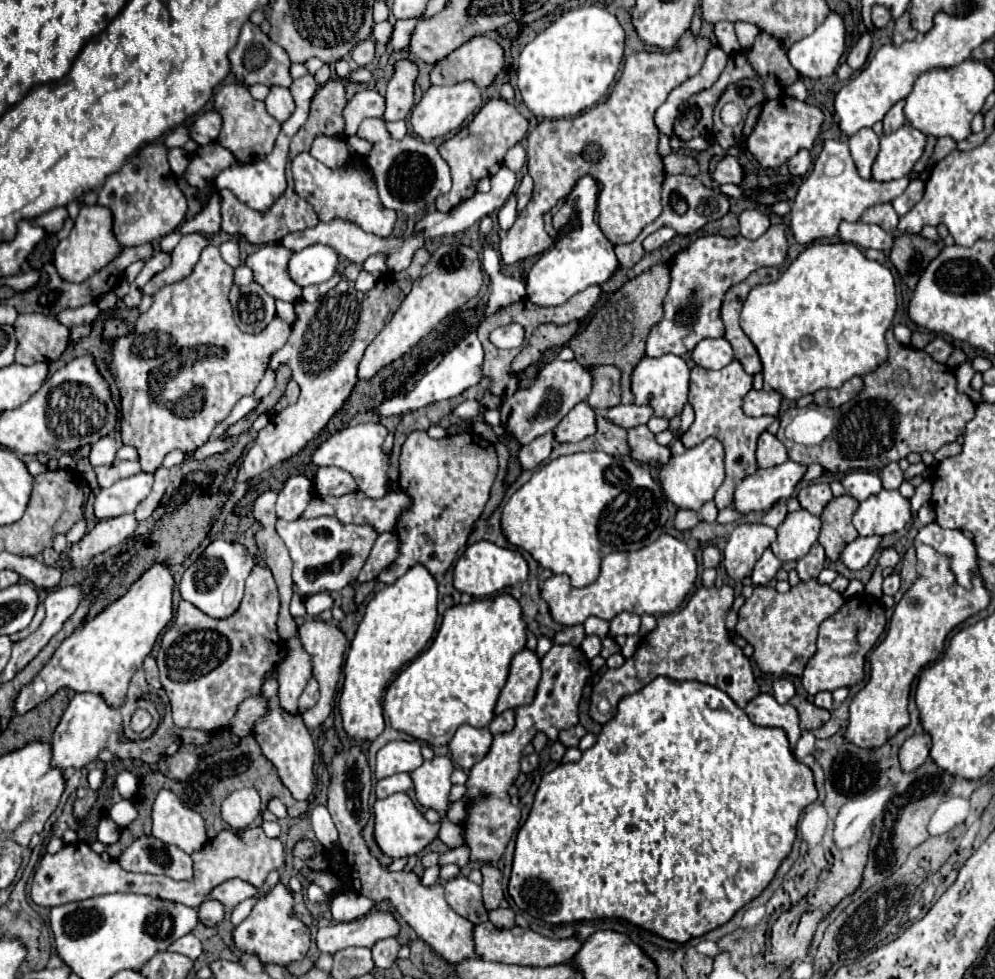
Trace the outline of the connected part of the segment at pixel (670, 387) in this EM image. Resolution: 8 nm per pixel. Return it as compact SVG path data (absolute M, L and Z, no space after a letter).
M664 355L658 359L644 357L644 361L640 361L640 365L636 365L636 369L632 371L632 391L634 391L636 403L652 405L656 417L672 419L674 415L680 415L684 405L688 403L686 401L688 377L690 377L690 369L688 369L686 361L678 355Z

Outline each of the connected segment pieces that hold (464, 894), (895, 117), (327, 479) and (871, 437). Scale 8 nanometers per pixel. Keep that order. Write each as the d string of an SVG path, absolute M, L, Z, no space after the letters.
M458 875L454 879L448 879L444 889L446 889L446 901L456 913L466 917L474 925L488 921L488 911L482 903L480 885L476 885L468 877Z
M898 101L884 117L884 133L892 133L896 129L900 129L906 123L906 115L904 115L904 105L906 101Z
M340 467L318 469L316 479L314 479L314 487L320 495L336 495L336 497L352 493L352 491L358 489L354 477Z
M892 329L886 331L886 343L888 359L864 375L864 391L858 397L838 409L818 407L824 415L834 419L834 431L822 441L822 449L808 451L804 445L788 443L784 429L794 419L796 409L788 409L782 415L776 437L788 447L792 461L804 465L818 461L832 473L846 473L848 469L878 471L890 461L904 459L912 451L934 453L964 433L966 423L974 417L976 405L970 397L958 393L954 371L948 365L932 361L932 357L920 349L898 345Z

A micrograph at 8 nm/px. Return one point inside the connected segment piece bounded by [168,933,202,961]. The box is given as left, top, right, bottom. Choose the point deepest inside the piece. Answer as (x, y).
(188, 945)

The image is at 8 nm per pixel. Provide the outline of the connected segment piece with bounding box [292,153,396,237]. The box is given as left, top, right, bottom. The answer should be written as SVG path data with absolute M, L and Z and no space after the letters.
M300 153L298 157L292 159L292 175L296 193L308 203L312 203L320 221L330 223L332 219L338 217L356 223L366 233L374 233L378 237L390 237L396 223L396 211L386 209L382 205L378 197L376 179L362 157L356 157L356 161L348 161L344 167L332 169L316 161L310 153Z

